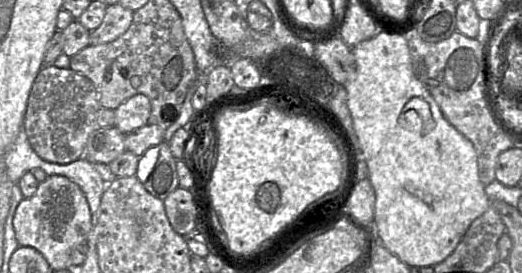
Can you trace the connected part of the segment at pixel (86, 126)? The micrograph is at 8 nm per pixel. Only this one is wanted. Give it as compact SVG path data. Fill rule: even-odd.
M54 65L43 66L30 91L24 129L37 155L43 160L68 164L84 157L90 135L98 127L98 112L103 108L95 86L81 73Z

